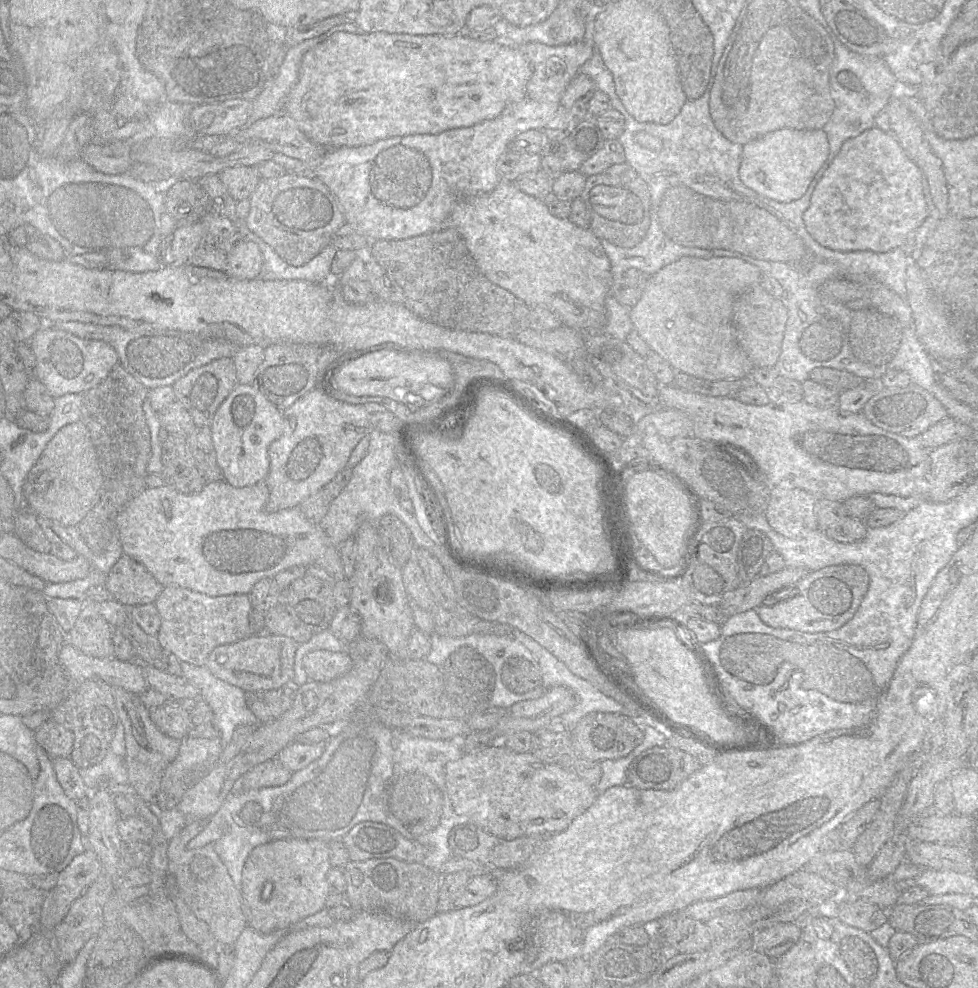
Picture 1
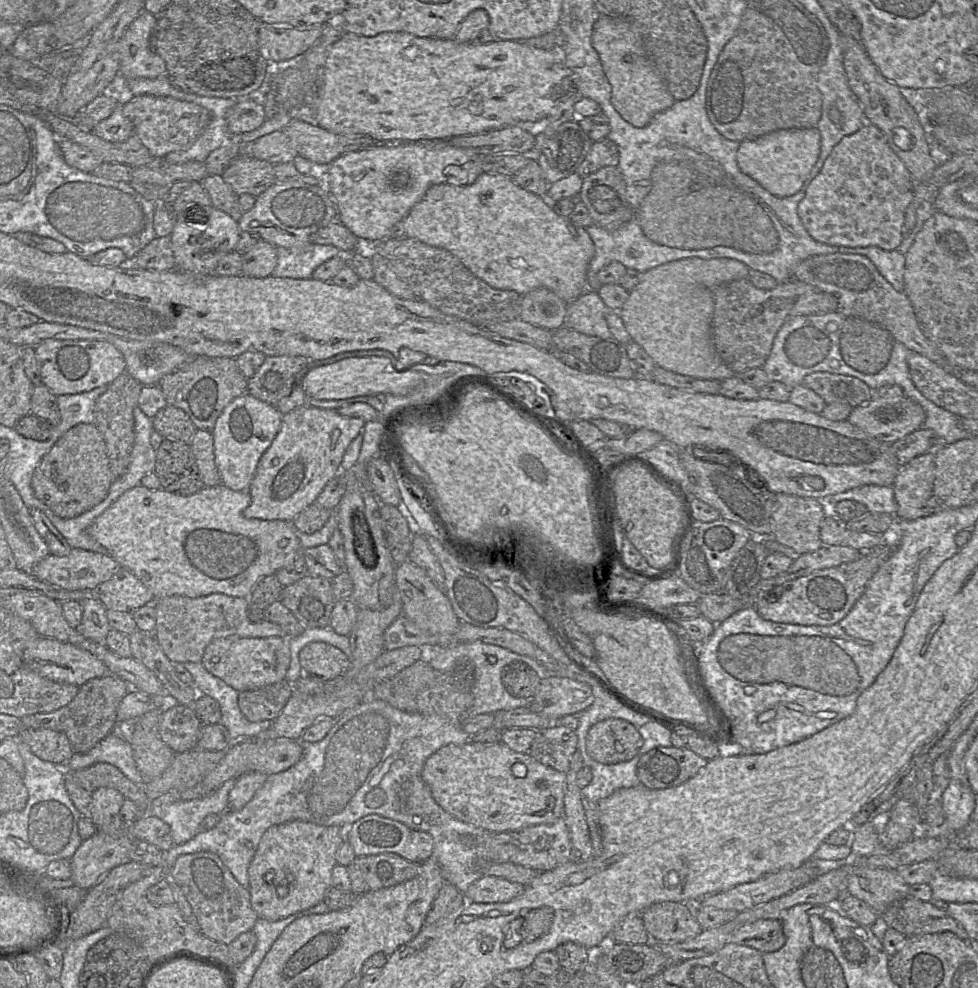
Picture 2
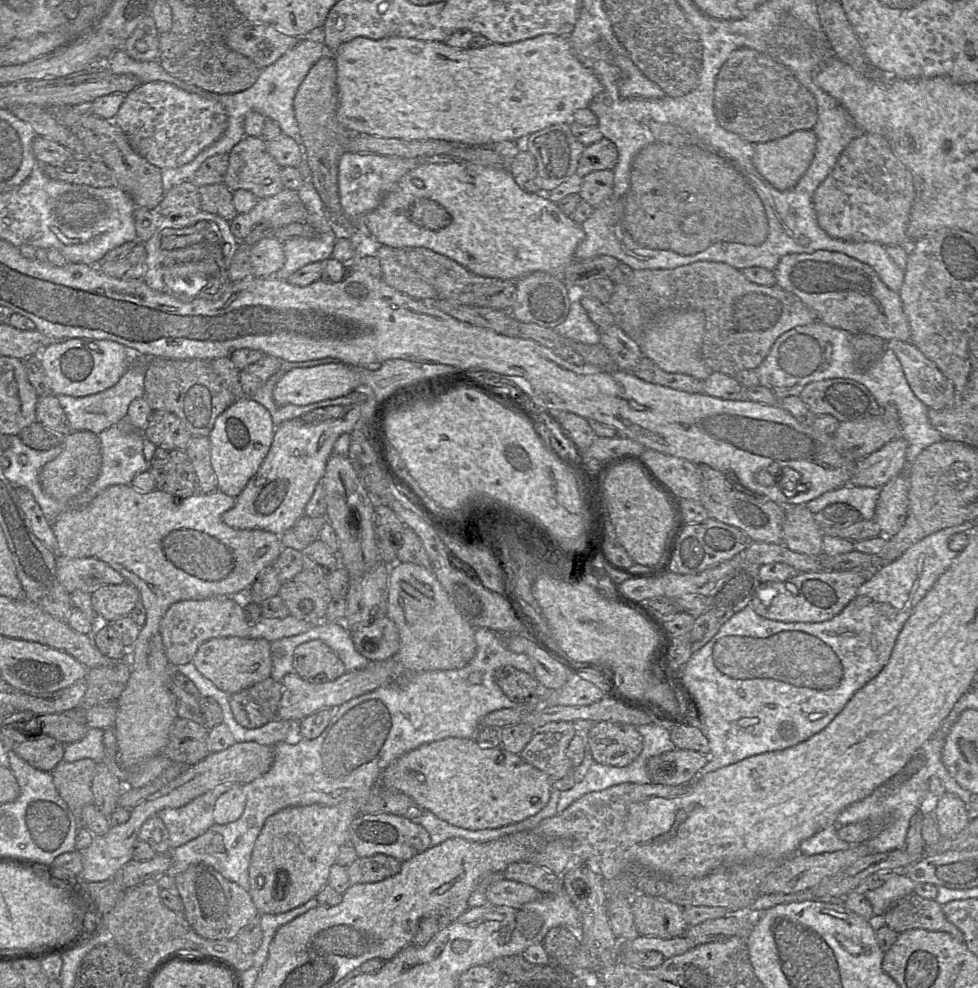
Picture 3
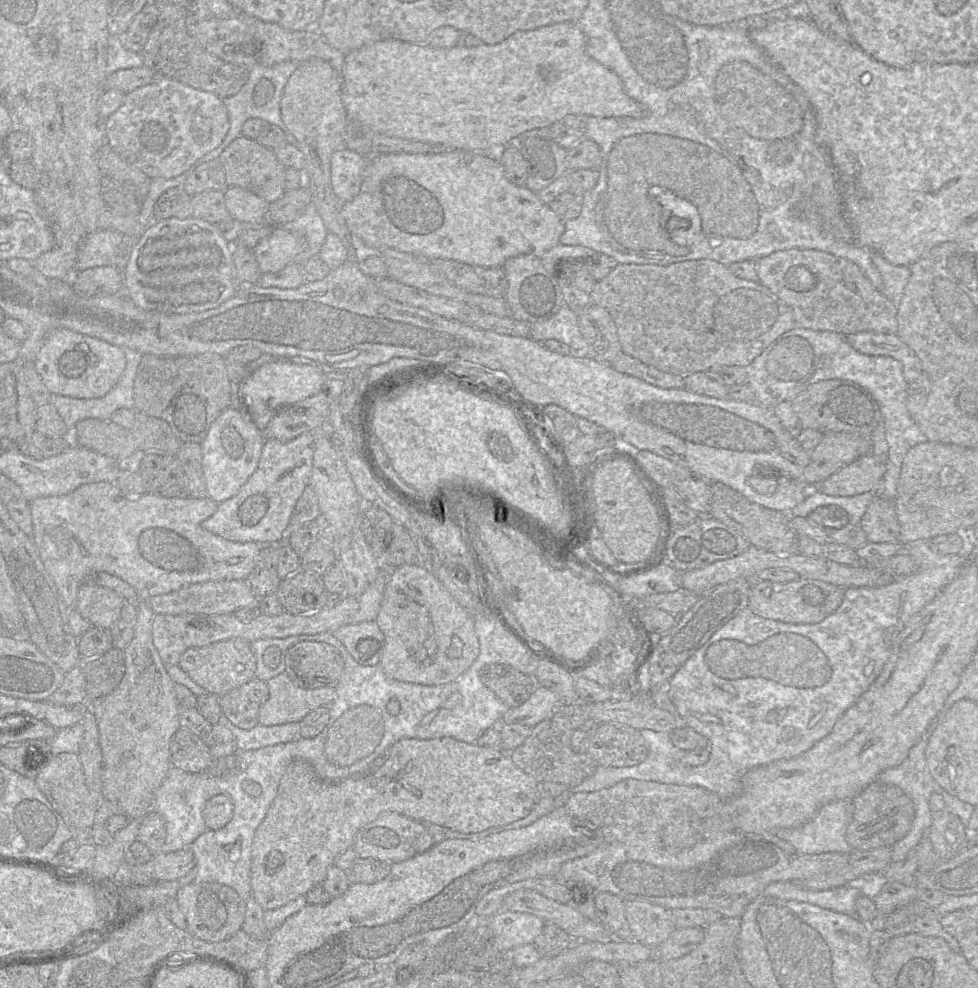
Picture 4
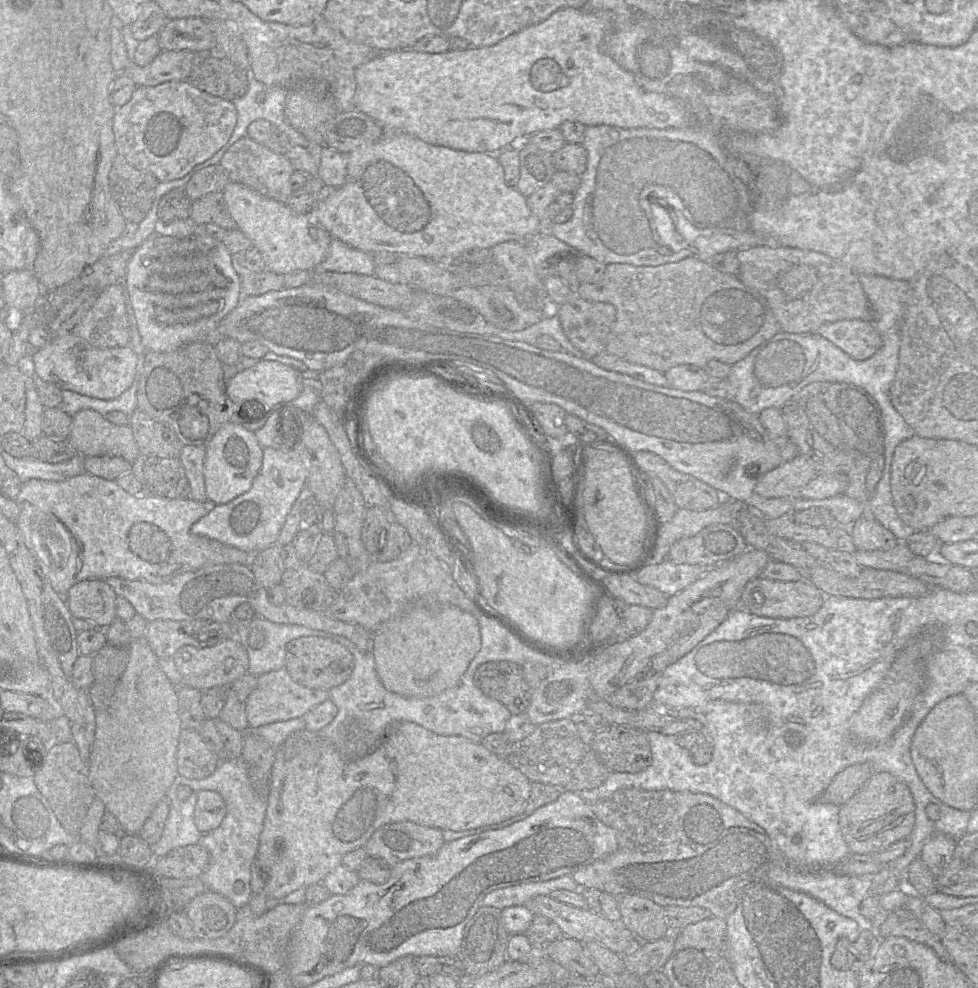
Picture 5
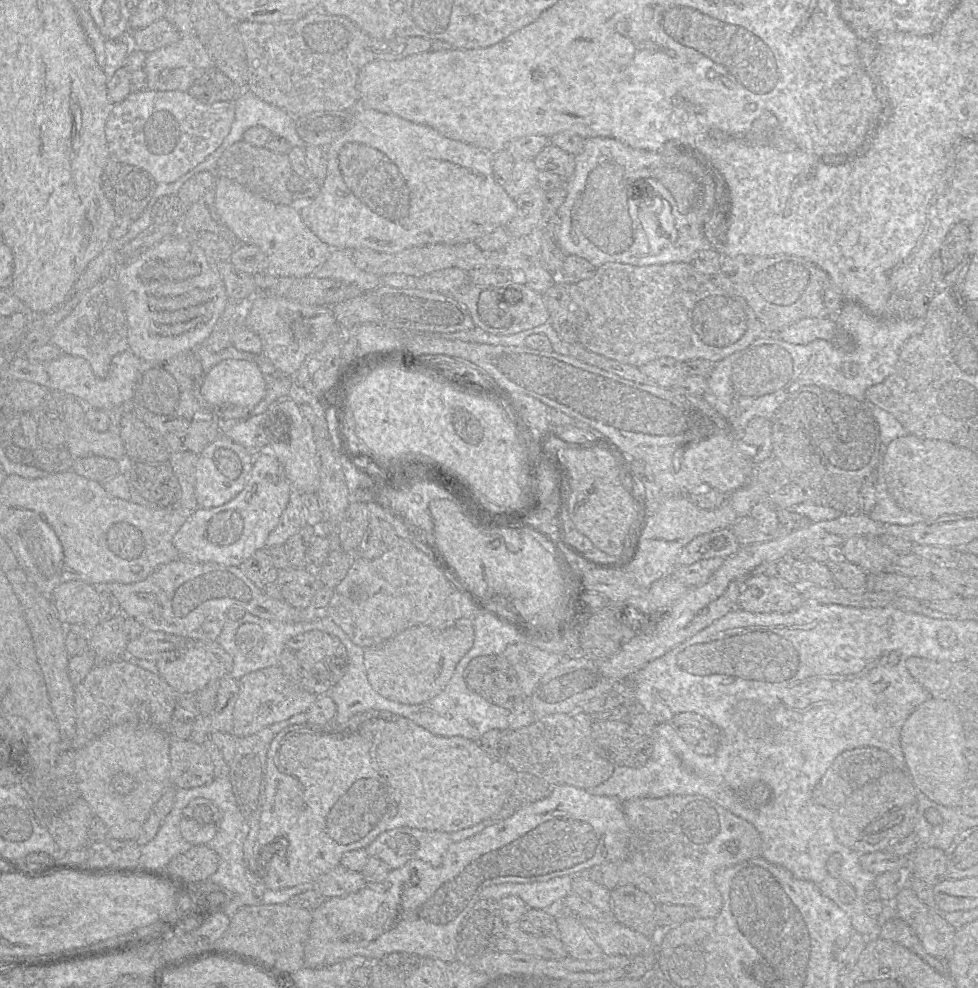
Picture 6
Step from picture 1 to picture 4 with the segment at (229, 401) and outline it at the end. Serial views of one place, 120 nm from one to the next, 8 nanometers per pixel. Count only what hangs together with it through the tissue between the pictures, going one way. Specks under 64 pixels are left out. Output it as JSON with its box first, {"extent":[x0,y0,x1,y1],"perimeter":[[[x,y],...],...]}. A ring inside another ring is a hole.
{"extent":[200,409,265,503],"perimeter":[[[225,409],[212,423],[207,436],[200,443],[207,497],[221,503],[237,495],[257,469],[265,441],[264,432],[246,416],[245,409]]]}

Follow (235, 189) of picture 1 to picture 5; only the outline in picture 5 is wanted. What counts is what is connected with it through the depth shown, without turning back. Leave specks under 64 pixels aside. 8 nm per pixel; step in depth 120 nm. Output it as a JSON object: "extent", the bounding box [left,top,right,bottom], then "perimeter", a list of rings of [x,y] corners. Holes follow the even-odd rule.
{"extent":[218,138,295,204],"perimeter":[[[241,138],[231,145],[220,158],[218,165],[228,183],[237,185],[261,199],[286,204],[292,192],[289,179],[295,169],[286,156],[276,154],[248,138]]]}

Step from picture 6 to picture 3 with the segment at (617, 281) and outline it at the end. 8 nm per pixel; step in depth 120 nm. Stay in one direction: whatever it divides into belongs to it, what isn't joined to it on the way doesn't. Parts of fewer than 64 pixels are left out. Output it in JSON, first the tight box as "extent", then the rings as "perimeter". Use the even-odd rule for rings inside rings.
{"extent":[607,261,816,376],"perimeter":[[[702,261],[674,269],[633,270],[628,280],[615,284],[607,307],[618,325],[639,345],[641,337],[661,314],[699,310],[705,315],[705,333],[701,348],[705,364],[713,371],[734,376],[742,370],[756,369],[766,358],[774,342],[785,332],[816,321],[816,314],[797,296],[778,285],[758,285],[747,280],[741,271],[721,262]]]}

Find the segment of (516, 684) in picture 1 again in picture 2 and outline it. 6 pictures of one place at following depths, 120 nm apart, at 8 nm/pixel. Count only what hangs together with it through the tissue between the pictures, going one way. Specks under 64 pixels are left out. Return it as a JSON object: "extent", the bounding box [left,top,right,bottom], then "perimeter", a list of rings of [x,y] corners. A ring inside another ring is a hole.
{"extent":[502,662,540,697],"perimeter":[[[512,662],[502,671],[502,683],[514,697],[533,697],[540,681],[540,676],[523,662]]]}

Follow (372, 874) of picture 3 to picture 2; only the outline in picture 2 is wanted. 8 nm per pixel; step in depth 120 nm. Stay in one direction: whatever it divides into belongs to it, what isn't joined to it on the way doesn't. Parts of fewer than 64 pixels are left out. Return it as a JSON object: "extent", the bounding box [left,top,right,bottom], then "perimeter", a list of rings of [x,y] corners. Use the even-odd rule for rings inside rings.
{"extent":[347,853,419,895],"perimeter":[[[395,853],[356,856],[347,866],[351,893],[362,895],[408,881],[417,876],[419,866]]]}

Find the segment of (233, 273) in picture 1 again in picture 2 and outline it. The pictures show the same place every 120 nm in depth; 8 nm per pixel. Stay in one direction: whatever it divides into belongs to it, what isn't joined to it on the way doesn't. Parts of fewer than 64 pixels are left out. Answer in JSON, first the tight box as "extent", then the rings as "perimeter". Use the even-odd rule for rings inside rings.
{"extent":[242,239,278,278],"perimeter":[[[259,239],[242,255],[242,275],[254,278],[272,275],[278,261],[276,247],[263,239]]]}

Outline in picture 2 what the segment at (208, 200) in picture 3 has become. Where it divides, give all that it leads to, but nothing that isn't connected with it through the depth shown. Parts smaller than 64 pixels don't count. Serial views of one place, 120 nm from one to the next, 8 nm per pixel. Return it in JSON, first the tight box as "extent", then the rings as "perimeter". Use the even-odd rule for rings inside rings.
{"extent":[200,175,243,223],"perimeter":[[[208,175],[200,185],[207,191],[211,206],[228,214],[238,223],[243,212],[238,203],[238,196],[224,182],[221,175]]]}

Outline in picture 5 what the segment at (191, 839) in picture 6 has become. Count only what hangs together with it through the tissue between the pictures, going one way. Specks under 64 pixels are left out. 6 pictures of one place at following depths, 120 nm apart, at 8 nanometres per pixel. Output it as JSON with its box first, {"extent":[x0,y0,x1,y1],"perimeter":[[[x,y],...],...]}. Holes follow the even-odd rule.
{"extent":[194,791,226,834],"perimeter":[[[200,791],[194,810],[194,821],[202,834],[217,829],[226,815],[223,797],[215,791]]]}

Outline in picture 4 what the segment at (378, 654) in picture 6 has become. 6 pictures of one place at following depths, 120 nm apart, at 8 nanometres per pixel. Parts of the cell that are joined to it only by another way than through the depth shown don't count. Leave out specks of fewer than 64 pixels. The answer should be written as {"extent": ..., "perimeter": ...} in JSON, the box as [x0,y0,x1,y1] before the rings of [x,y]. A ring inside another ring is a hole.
{"extent":[375,564,479,686],"perimeter":[[[404,564],[390,571],[375,621],[385,636],[379,665],[387,677],[397,681],[427,686],[446,684],[465,672],[479,655],[473,614],[468,613],[422,564]]]}

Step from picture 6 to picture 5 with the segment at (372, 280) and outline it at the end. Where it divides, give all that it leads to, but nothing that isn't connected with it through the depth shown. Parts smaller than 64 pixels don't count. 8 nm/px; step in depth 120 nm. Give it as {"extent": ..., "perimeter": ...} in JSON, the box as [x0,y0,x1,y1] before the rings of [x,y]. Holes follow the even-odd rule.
{"extent":[313,238,374,276],"perimeter":[[[331,238],[324,260],[313,271],[372,276],[374,268],[373,254],[352,248],[338,239]]]}

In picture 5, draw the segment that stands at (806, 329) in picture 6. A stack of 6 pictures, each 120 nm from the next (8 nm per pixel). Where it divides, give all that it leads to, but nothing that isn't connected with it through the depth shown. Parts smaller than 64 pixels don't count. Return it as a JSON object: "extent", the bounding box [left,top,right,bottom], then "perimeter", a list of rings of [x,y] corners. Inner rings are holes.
{"extent":[817,320,882,361],"perimeter":[[[840,320],[826,323],[817,331],[845,354],[857,361],[873,356],[881,347],[882,339],[872,322],[865,320]]]}

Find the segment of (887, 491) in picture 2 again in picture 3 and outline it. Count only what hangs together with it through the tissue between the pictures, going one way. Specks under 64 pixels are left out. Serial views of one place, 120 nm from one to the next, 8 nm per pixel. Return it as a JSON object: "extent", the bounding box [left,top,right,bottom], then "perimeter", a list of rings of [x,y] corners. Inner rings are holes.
{"extent":[805,484,882,519],"perimeter":[[[848,484],[839,489],[822,494],[818,498],[806,503],[805,506],[814,515],[816,511],[832,503],[845,502],[857,509],[862,519],[874,519],[881,488],[882,487],[858,487]]]}

